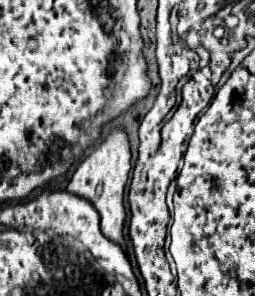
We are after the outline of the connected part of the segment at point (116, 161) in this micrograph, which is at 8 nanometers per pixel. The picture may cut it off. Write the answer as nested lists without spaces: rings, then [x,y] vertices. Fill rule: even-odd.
[[[116,127],[94,145],[94,151],[88,157],[84,157],[84,161],[78,165],[78,169],[74,171],[74,175],[68,183],[70,193],[88,199],[96,207],[96,211],[100,213],[102,233],[120,245],[124,243],[122,227],[124,227],[124,217],[126,217],[122,199],[124,199],[124,185],[128,181],[130,169],[132,169],[132,165],[130,165],[130,141],[128,141],[126,131],[122,127]]]

